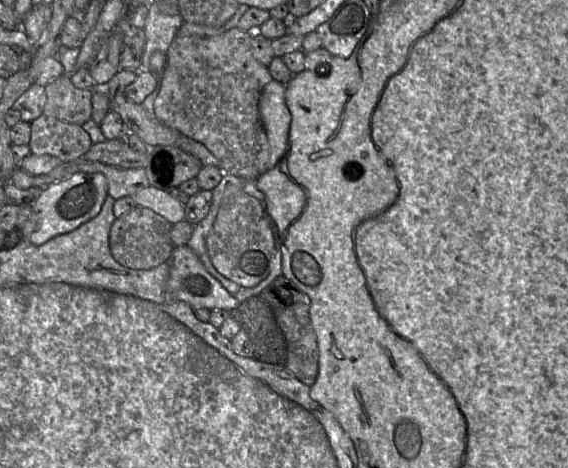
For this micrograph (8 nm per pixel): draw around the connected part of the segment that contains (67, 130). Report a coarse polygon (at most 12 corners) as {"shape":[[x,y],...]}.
{"shape":[[44,113],[30,123],[32,154],[62,162],[92,146],[81,125]]}

